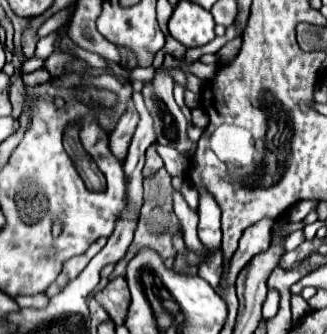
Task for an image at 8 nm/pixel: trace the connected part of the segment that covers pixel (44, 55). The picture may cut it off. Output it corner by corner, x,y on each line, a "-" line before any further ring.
49,34
47,38
39,40
39,48
35,50
35,58
47,60
53,54
53,42
55,42
55,34

